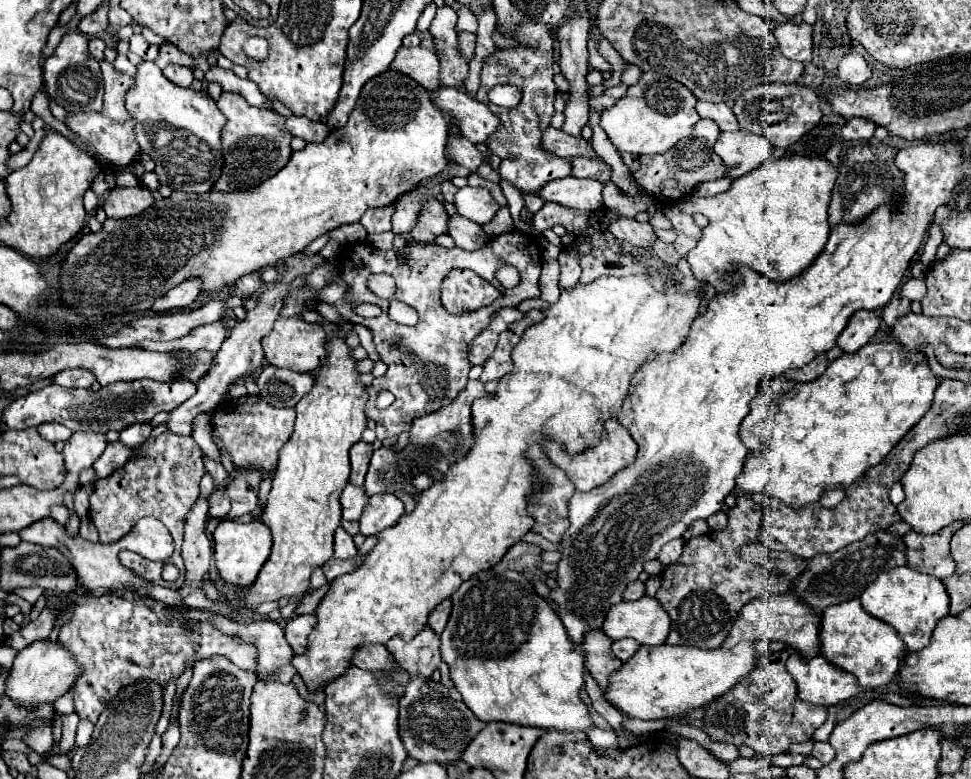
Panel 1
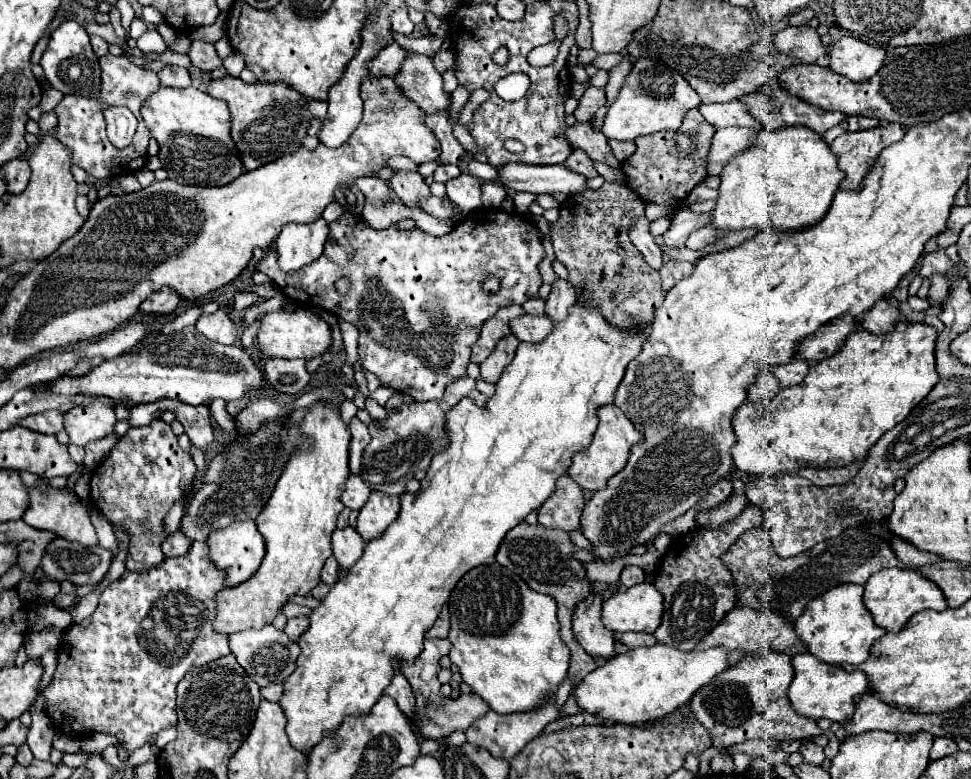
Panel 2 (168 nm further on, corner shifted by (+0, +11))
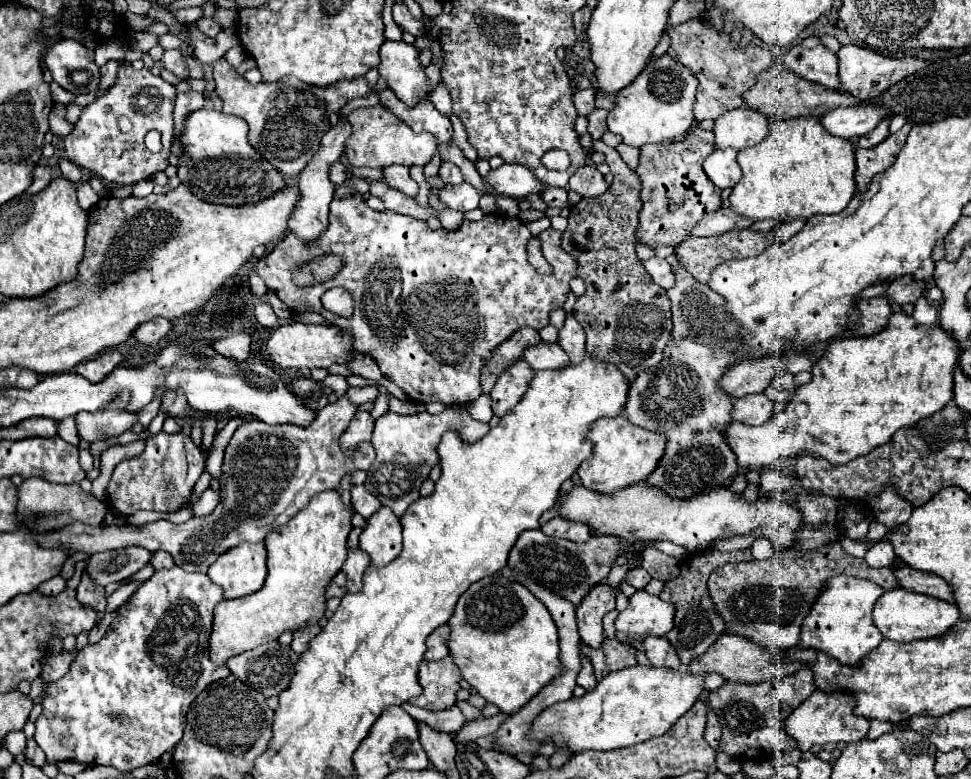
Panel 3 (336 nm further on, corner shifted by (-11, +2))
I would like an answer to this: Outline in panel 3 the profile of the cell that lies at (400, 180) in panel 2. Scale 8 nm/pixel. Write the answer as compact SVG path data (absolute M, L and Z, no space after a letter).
M387 166L381 170L383 176L385 176L385 182L395 188L395 190L401 190L403 194L407 196L415 196L419 192L419 186L417 182L409 176L409 168L403 168L403 166Z

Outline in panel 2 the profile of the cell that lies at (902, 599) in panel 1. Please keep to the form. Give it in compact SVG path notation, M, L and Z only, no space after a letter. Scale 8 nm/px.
M882 569L880 573L874 573L866 585L864 585L864 605L870 609L874 621L888 629L890 633L900 633L900 629L910 621L910 617L924 609L942 611L948 607L944 601L944 593L936 589L936 583L928 581L928 577L920 577L916 569Z

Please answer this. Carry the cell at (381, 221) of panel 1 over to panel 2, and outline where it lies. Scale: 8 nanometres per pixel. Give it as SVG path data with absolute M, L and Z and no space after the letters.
M362 177L356 181L356 187L364 193L366 203L384 205L390 201L390 185L380 177Z

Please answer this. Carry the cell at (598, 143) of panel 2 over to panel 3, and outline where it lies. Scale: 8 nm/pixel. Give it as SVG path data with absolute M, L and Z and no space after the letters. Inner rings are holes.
M601 140L593 142L593 150L605 154L613 184L603 196L582 198L571 208L561 248L579 260L579 278L583 278L587 286L573 310L575 320L583 326L587 336L587 354L613 364L625 374L627 382L633 382L643 370L663 360L663 350L671 338L671 302L667 292L653 282L635 254L635 228L641 210L641 184L637 174L621 160L615 148L609 148ZM647 304L653 308L633 308Z

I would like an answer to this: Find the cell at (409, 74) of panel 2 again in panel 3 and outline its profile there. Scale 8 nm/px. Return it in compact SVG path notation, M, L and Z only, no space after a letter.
M385 40L379 48L381 62L377 66L379 76L387 78L387 86L399 100L415 106L427 98L427 76L425 68L417 60L417 50L411 44Z

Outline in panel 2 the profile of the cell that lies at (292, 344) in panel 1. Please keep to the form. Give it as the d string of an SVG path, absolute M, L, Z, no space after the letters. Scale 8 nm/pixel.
M298 309L294 313L288 313L288 311L266 313L262 317L262 323L258 329L258 347L268 357L312 359L312 357L320 357L324 351L328 351L330 345L332 345L332 333L330 333L328 323L322 317L318 317L306 309Z

